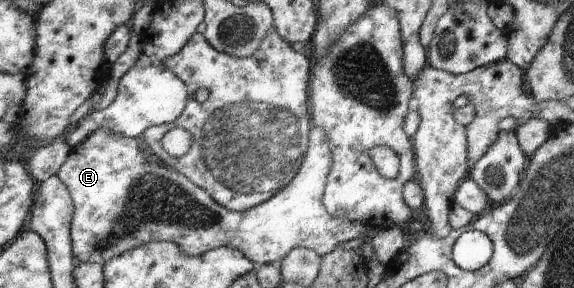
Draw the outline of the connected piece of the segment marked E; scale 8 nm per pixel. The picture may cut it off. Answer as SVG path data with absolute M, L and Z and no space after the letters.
M316 124L311 126L309 132L309 147L306 149L305 157L303 158L303 163L296 173L296 176L288 183L287 187L284 187L280 192L277 192L272 198L260 203L254 208L245 211L233 211L221 204L218 204L203 188L192 184L183 174L176 172L174 169L164 166L163 164L157 165L156 163L147 162L142 155L142 150L138 147L138 139L132 137L125 137L122 135L117 135L116 133L110 133L106 129L100 129L93 132L88 138L84 139L78 146L71 148L70 154L68 154L66 162L62 164L57 172L58 178L65 184L65 187L69 190L71 199L73 200L74 212L71 218L71 245L73 250L73 255L76 257L78 263L96 263L103 265L107 263L108 260L114 258L115 256L120 256L126 251L130 251L133 248L142 246L146 243L158 242L158 241L168 241L177 244L181 251L185 255L190 255L191 257L197 257L203 255L212 249L217 249L218 247L230 247L239 250L250 259L253 263L258 266L261 265L272 265L273 262L281 261L293 248L304 247L307 249L312 249L319 255L327 255L332 252L338 245L350 242L352 239L363 239L369 234L370 231L374 232L372 226L367 226L362 224L362 222L350 222L346 218L337 219L328 214L325 209L324 203L322 202L323 194L325 191L327 176L332 164L332 151L330 148L329 138L326 131Z

